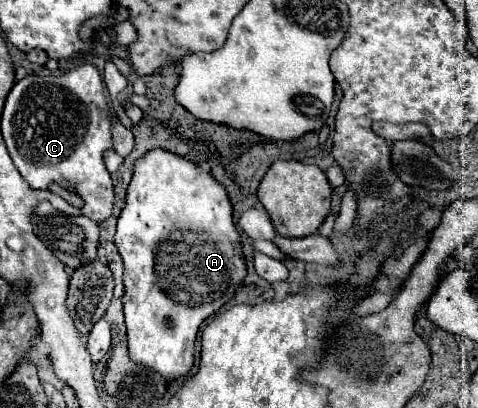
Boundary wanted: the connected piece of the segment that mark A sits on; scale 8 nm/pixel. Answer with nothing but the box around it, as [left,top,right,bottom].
[115,149,245,381]

